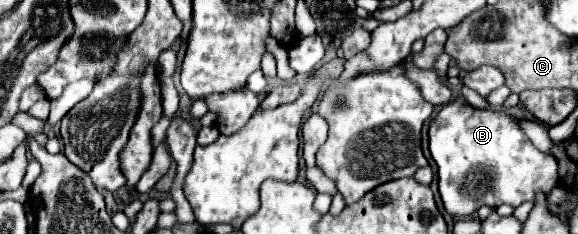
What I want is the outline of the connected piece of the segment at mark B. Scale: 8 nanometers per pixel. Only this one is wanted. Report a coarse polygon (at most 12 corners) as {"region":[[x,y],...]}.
{"region":[[447,102],[429,148],[443,206],[519,206],[559,182],[513,114]]}

